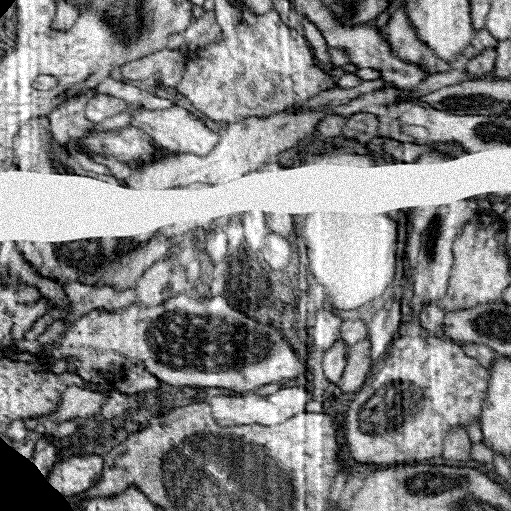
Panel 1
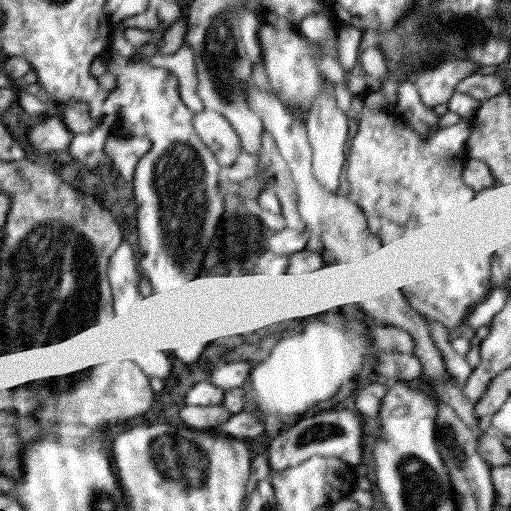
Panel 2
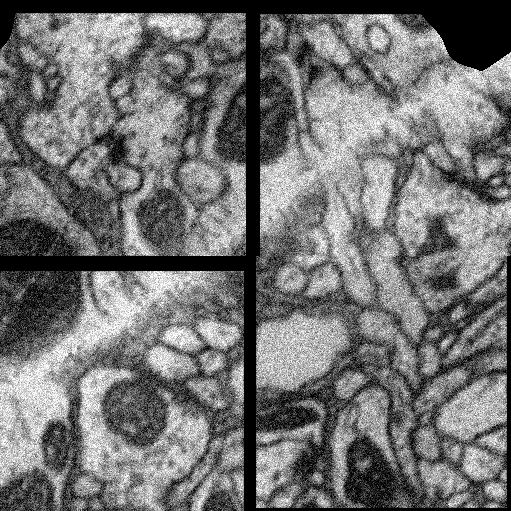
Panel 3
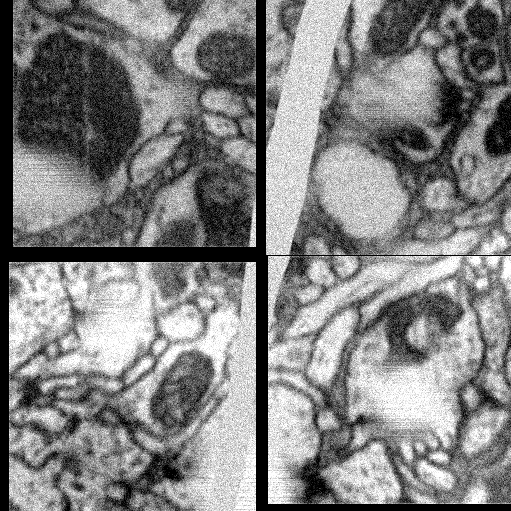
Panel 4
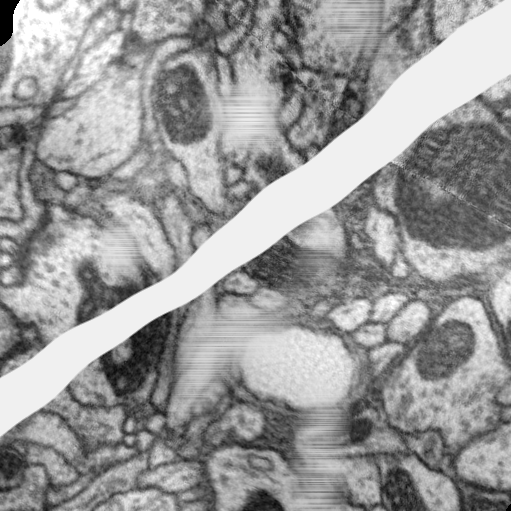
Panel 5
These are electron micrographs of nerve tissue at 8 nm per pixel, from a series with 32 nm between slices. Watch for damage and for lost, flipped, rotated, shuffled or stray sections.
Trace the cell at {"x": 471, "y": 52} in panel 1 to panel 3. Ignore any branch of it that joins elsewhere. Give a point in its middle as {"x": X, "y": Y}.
{"x": 450, "y": 450}

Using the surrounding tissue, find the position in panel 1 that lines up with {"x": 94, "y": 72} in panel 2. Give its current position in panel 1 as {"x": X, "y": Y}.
{"x": 46, "y": 375}

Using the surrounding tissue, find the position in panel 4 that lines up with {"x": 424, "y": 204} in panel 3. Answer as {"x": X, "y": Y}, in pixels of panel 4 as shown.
{"x": 372, "y": 378}

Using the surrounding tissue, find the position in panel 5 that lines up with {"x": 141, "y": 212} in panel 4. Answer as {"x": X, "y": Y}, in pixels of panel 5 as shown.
{"x": 345, "y": 208}

